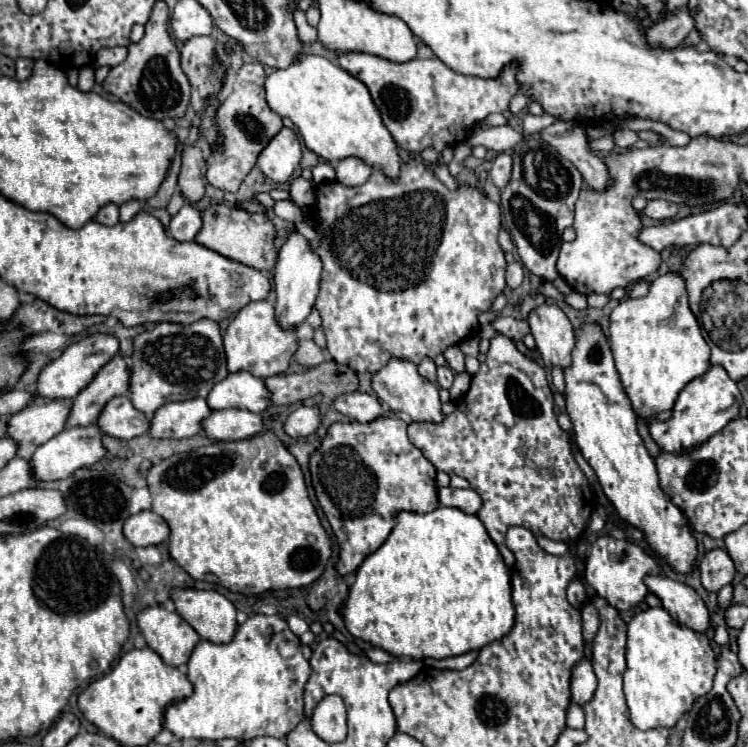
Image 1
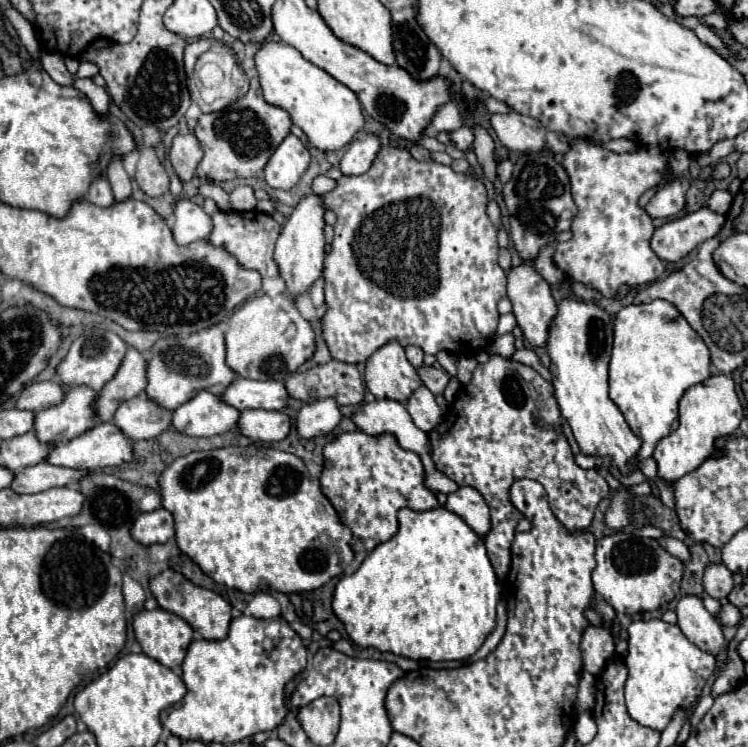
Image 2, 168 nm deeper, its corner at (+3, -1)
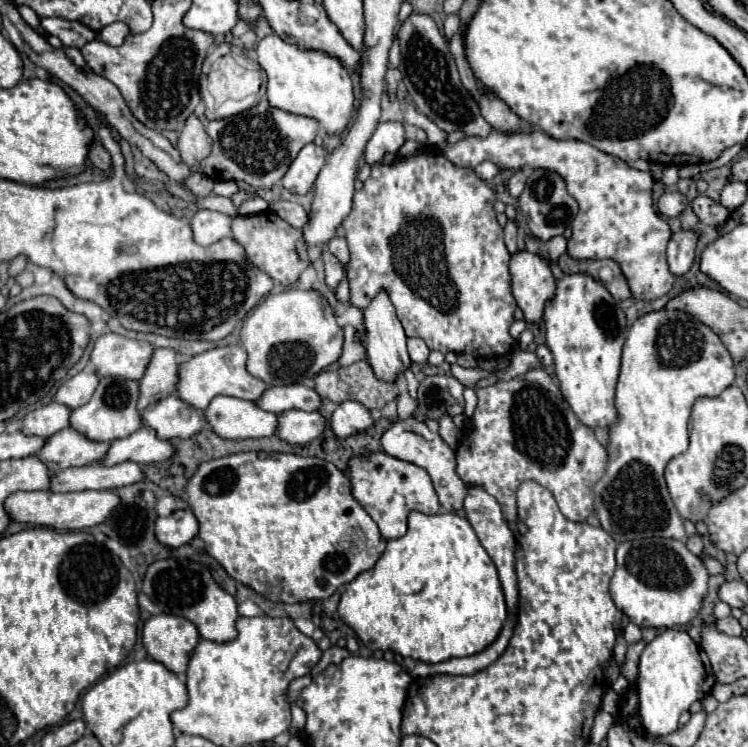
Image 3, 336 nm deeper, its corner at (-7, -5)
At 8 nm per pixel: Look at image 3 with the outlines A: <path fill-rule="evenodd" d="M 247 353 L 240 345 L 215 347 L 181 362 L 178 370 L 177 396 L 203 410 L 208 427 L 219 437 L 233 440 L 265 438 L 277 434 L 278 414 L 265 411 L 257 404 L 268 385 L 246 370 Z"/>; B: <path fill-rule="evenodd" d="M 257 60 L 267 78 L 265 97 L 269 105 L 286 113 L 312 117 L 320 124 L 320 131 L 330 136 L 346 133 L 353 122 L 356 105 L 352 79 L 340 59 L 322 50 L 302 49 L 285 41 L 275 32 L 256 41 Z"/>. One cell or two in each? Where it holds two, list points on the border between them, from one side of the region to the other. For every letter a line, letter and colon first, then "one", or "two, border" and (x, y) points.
A: two, border (256, 401), (239, 398), (230, 394), (218, 394), (207, 405), (205, 410)
B: one

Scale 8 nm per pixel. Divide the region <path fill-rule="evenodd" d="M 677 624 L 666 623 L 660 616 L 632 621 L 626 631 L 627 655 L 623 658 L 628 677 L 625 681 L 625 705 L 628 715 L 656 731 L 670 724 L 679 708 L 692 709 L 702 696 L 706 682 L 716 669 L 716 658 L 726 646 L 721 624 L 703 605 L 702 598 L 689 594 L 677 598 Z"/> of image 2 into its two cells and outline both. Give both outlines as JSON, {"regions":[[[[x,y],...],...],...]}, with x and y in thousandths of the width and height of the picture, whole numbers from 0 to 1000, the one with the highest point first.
{"regions":[[[[921,795],[905,801],[905,805],[905,835],[914,851],[930,866],[949,871],[956,878],[968,874],[971,865],[965,838],[941,814],[939,801]]],[[[882,825],[869,831],[865,829],[845,831],[837,845],[838,877],[833,881],[840,898],[836,944],[841,960],[852,969],[886,979],[904,950],[925,949],[932,942],[944,913],[956,900],[959,878],[926,863],[906,835],[890,834]]]]}

